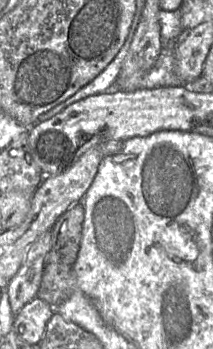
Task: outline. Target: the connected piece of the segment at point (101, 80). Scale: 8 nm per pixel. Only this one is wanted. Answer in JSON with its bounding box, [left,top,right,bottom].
[37,33,135,122]

